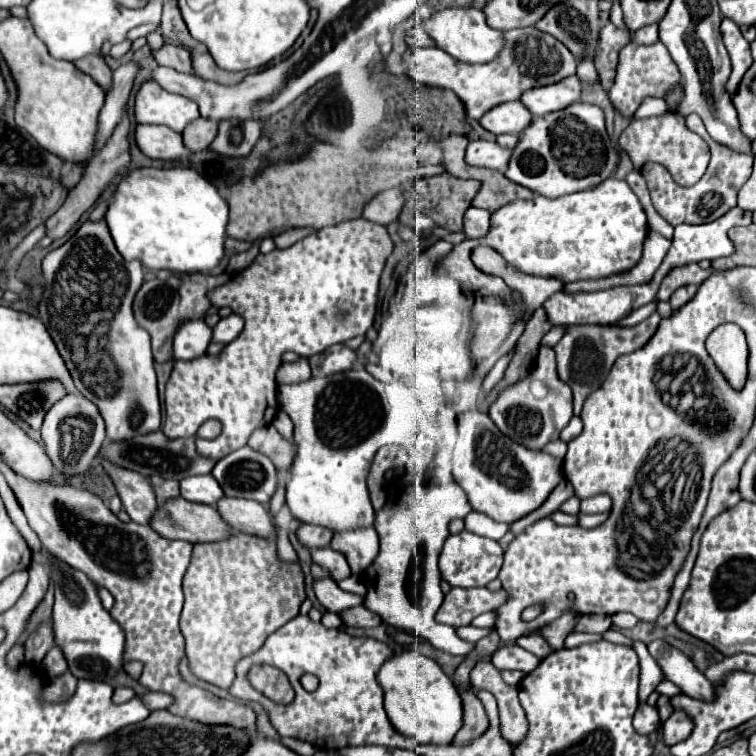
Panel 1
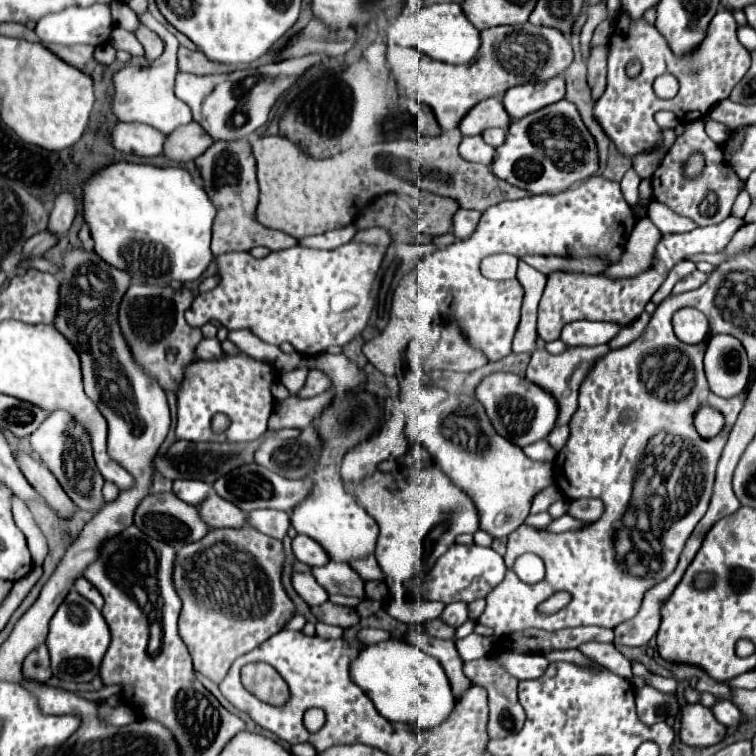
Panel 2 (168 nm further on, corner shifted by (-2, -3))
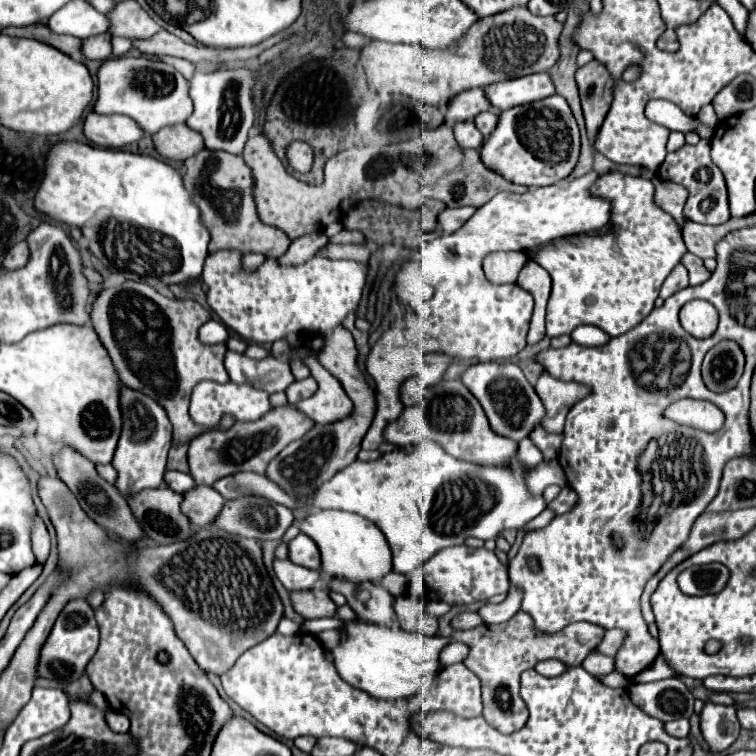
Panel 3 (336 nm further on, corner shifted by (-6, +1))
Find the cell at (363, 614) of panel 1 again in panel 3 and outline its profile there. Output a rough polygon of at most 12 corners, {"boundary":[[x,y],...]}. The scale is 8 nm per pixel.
{"boundary":[[326,588],[292,592],[304,618],[332,618],[338,610]]}

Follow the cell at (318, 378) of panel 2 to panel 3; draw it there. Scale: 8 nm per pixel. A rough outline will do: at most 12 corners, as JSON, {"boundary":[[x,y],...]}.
{"boundary":[[312,376],[286,390],[288,402],[310,398],[318,390]]}

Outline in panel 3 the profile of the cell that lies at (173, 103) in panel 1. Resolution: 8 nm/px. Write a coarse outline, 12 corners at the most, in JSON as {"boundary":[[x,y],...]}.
{"boundary":[[110,58],[98,114],[148,134],[192,114],[188,82],[156,58]]}

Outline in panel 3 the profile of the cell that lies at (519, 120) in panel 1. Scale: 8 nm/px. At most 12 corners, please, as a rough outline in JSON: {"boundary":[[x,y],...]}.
{"boundary":[[472,88],[448,104],[446,116],[470,122],[482,112],[500,116],[484,90]]}

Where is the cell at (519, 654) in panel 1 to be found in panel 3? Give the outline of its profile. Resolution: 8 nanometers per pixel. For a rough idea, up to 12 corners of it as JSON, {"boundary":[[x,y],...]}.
{"boundary":[[542,660],[534,670],[542,676],[560,676],[560,660]]}

